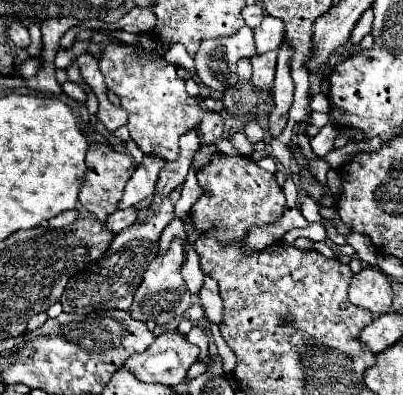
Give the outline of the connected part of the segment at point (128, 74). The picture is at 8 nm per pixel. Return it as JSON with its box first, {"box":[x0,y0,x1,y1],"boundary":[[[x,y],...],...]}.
{"box":[100,33,224,161],"boundary":[[[144,33],[138,43],[128,45],[124,41],[112,41],[108,43],[108,47],[102,51],[100,55],[100,71],[106,79],[108,89],[118,95],[122,107],[128,111],[128,129],[130,129],[130,137],[132,141],[146,153],[146,155],[156,155],[162,157],[164,161],[176,161],[178,159],[178,137],[188,133],[188,131],[198,131],[200,139],[204,145],[212,145],[222,137],[222,127],[224,121],[218,113],[208,111],[204,107],[200,107],[200,97],[190,97],[184,89],[184,81],[176,75],[176,65],[168,63],[162,55],[154,53],[156,41],[150,33]]]}

